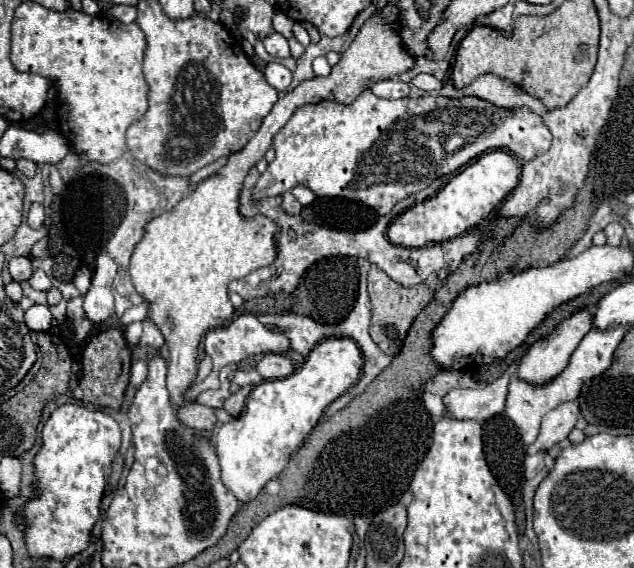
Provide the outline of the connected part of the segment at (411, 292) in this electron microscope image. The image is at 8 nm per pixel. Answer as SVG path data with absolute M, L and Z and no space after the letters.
M372 266L368 272L368 292L370 292L370 300L372 300L372 326L370 326L370 336L372 340L390 356L398 354L408 328L412 326L416 314L432 300L436 284L438 284L438 274L428 276L428 280L420 286L400 286L398 282L394 282L392 278L388 278L388 274L384 274L378 266Z

